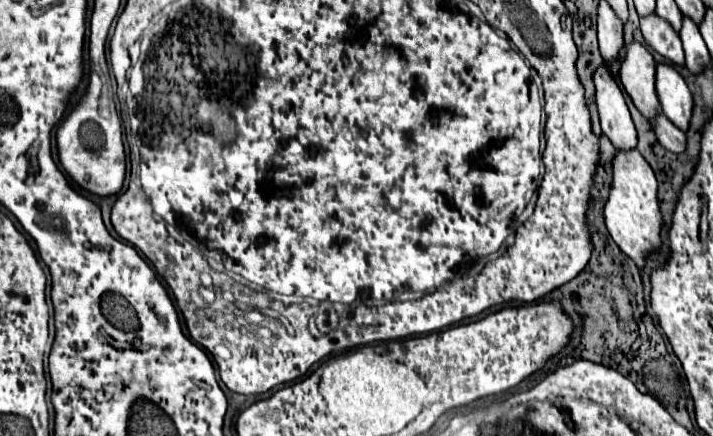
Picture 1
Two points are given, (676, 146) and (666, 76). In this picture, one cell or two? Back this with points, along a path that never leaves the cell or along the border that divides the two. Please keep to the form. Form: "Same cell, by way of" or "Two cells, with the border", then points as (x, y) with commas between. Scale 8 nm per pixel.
Two cells, with the border (660, 113), (665, 114), (667, 118), (671, 119), (671, 122), (675, 123), (675, 126), (677, 126), (677, 128), (680, 128), (685, 132)

